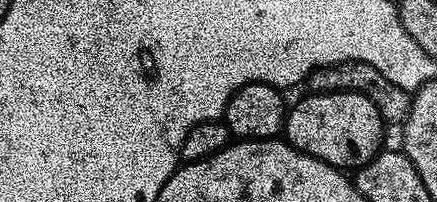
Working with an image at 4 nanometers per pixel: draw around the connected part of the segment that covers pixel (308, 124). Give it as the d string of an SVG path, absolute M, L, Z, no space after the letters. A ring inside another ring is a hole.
M363 91L326 92L324 94L308 93L305 99L300 99L296 104L291 104L287 112L283 134L287 142L296 150L306 153L310 157L320 159L329 167L337 169L359 169L366 166L375 155L382 150L380 138L384 135L385 120L381 118L379 108L371 94Z

